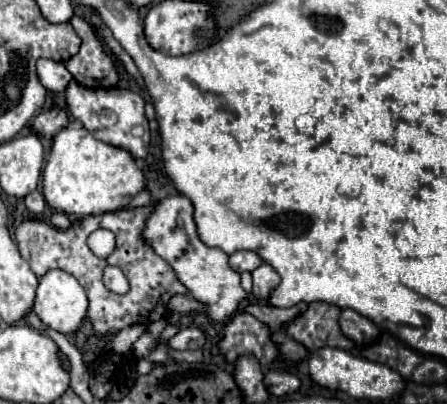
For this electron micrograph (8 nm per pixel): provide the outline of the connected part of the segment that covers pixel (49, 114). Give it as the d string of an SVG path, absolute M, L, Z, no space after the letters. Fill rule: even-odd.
M49 109L49 111L41 111L35 119L33 119L33 129L43 135L43 137L55 137L57 129L63 129L67 125L67 113L65 111L57 111L57 109Z

